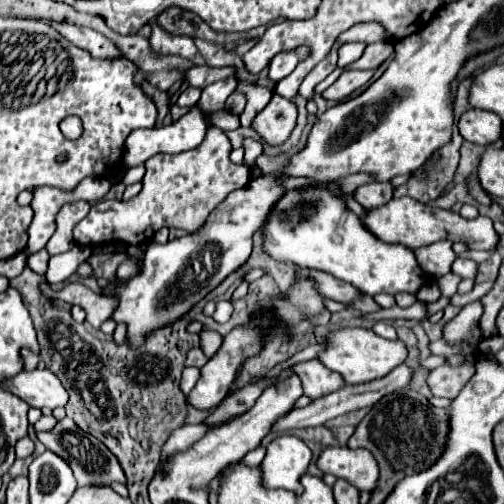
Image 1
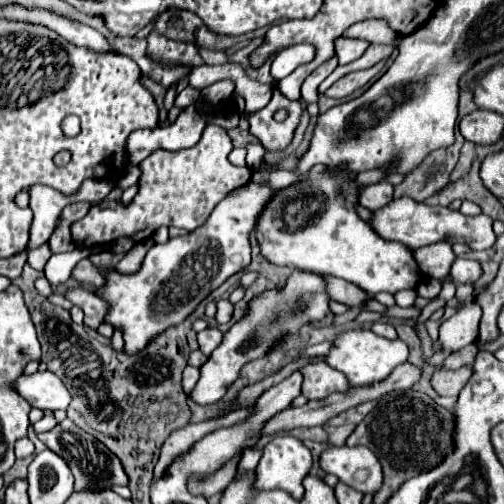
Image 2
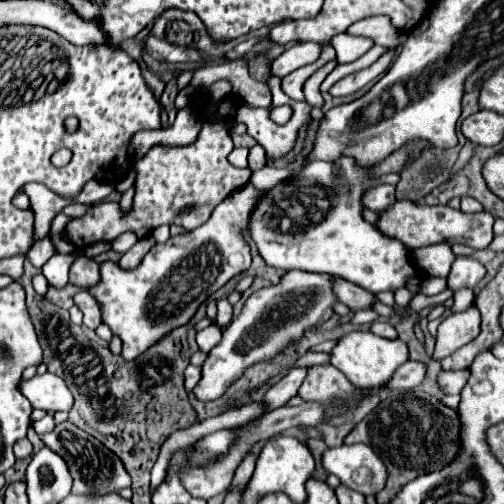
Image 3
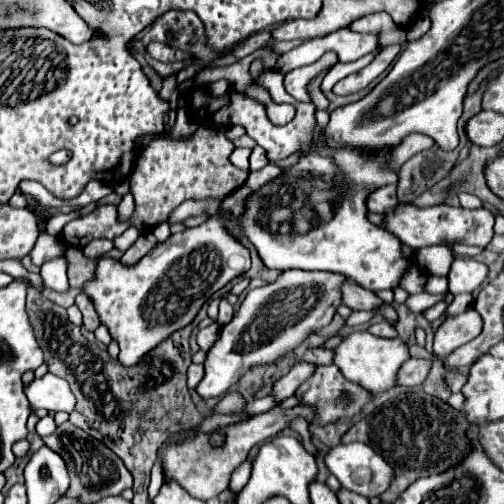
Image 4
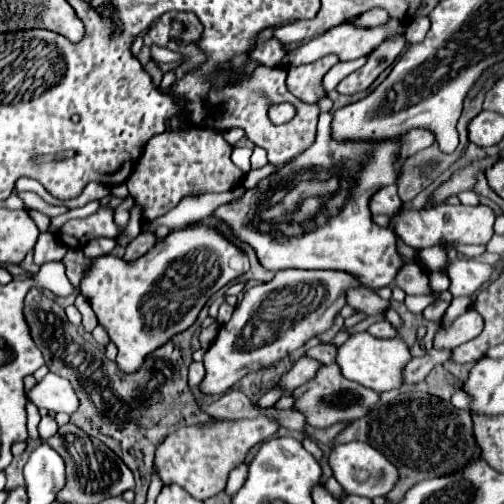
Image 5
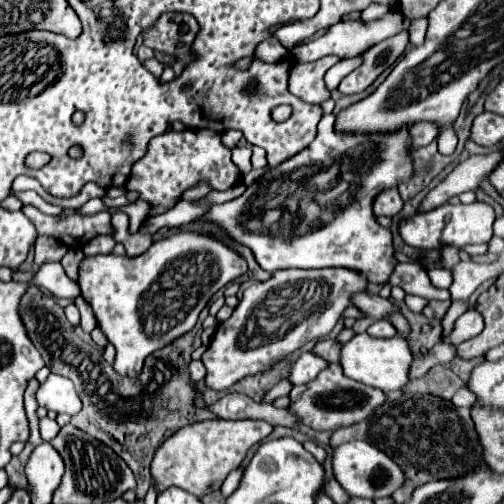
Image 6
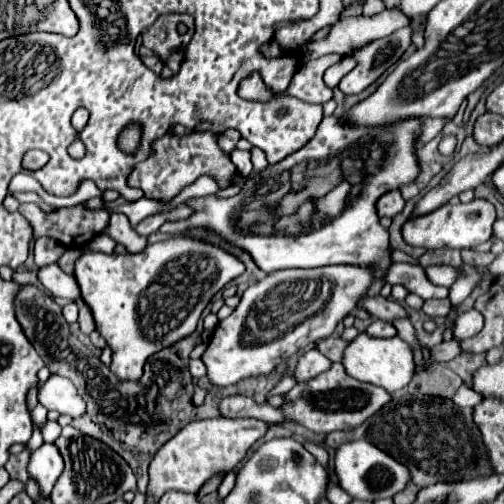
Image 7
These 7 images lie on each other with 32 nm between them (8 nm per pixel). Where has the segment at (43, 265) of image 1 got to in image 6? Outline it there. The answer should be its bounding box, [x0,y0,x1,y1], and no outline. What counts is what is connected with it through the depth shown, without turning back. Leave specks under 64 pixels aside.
[34,236,68,266]

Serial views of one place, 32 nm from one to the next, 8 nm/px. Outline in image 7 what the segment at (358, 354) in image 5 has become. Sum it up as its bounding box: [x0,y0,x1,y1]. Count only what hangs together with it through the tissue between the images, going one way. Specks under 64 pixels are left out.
[342,332,414,392]

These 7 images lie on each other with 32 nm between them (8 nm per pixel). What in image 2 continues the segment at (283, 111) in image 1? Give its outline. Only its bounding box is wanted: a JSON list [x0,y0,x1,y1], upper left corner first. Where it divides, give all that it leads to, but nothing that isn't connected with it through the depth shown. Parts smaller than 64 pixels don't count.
[250,84,300,150]

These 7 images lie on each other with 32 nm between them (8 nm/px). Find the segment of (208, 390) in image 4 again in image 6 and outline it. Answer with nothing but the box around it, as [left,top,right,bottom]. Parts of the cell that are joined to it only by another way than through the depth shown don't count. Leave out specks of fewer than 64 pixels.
[202,268,364,392]

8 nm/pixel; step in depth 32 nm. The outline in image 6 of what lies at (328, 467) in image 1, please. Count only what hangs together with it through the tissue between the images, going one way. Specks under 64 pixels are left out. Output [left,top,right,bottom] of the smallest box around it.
[332,440,404,500]

